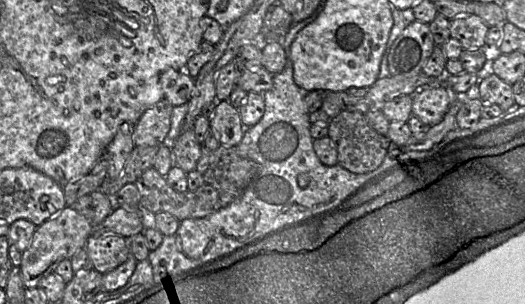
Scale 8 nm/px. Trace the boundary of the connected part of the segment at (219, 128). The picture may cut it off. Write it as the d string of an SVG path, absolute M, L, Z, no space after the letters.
M221 101L219 102L219 104L215 106L209 118L209 123L210 123L210 129L213 132L215 138L217 139L217 141L221 146L225 146L225 147L238 146L238 144L241 142L243 138L245 128L250 128L250 127L244 127L238 109L233 107L228 101Z

